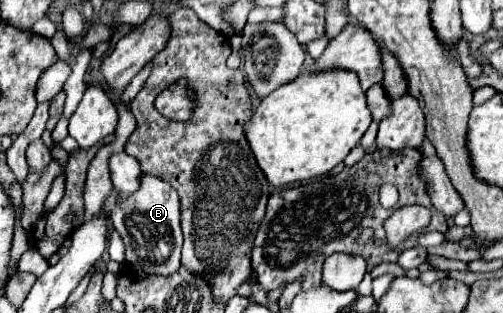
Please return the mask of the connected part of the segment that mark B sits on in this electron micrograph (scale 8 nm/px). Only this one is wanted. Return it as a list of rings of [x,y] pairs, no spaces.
[[[143,174],[141,188],[127,196],[125,200],[117,200],[117,192],[111,192],[103,202],[105,212],[109,212],[109,220],[113,228],[121,234],[125,242],[125,262],[133,268],[143,268],[147,274],[163,274],[169,276],[177,272],[181,266],[181,246],[183,234],[179,226],[179,196],[169,184],[157,180],[155,176]]]

